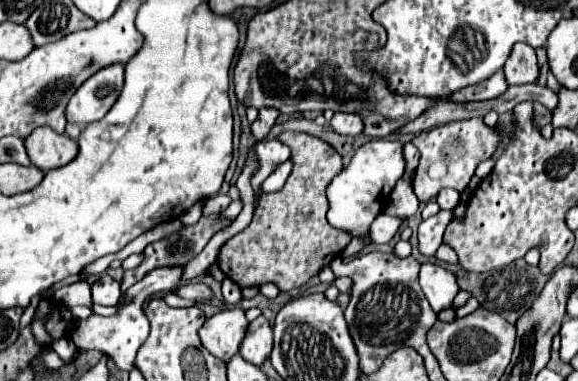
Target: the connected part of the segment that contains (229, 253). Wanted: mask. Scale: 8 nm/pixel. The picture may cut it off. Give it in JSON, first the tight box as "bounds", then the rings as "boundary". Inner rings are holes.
{"bounds":[217,132,351,292],"boundary":[[[281,132],[277,136],[277,140],[291,148],[289,160],[293,162],[293,170],[291,170],[285,186],[279,192],[263,194],[259,198],[253,222],[221,248],[217,262],[219,262],[219,268],[225,272],[225,276],[231,278],[233,282],[237,282],[241,288],[273,282],[279,286],[279,290],[287,292],[291,288],[301,288],[313,274],[317,274],[321,268],[325,268],[347,246],[347,242],[349,242],[347,238],[351,238],[351,236],[347,232],[341,232],[339,228],[333,228],[327,220],[329,202],[325,196],[325,188],[331,184],[331,180],[343,168],[343,160],[341,160],[339,152],[325,140],[305,134],[305,132]]]}

